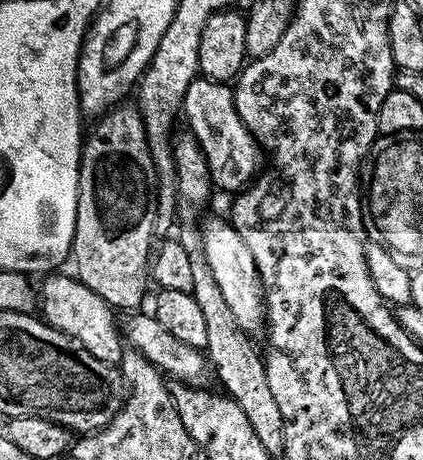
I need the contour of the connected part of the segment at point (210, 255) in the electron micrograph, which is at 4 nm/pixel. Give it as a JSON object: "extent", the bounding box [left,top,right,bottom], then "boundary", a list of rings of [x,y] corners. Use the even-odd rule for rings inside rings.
{"extent":[201,218,265,333],"boundary":[[[226,218],[211,219],[207,224],[204,222],[201,230],[205,261],[209,261],[209,269],[217,280],[217,286],[225,296],[225,302],[232,310],[233,317],[237,317],[237,325],[241,325],[245,332],[255,333],[255,330],[259,326],[262,328],[265,323],[265,296],[249,245],[245,245],[241,233],[237,233],[237,229]]]}

